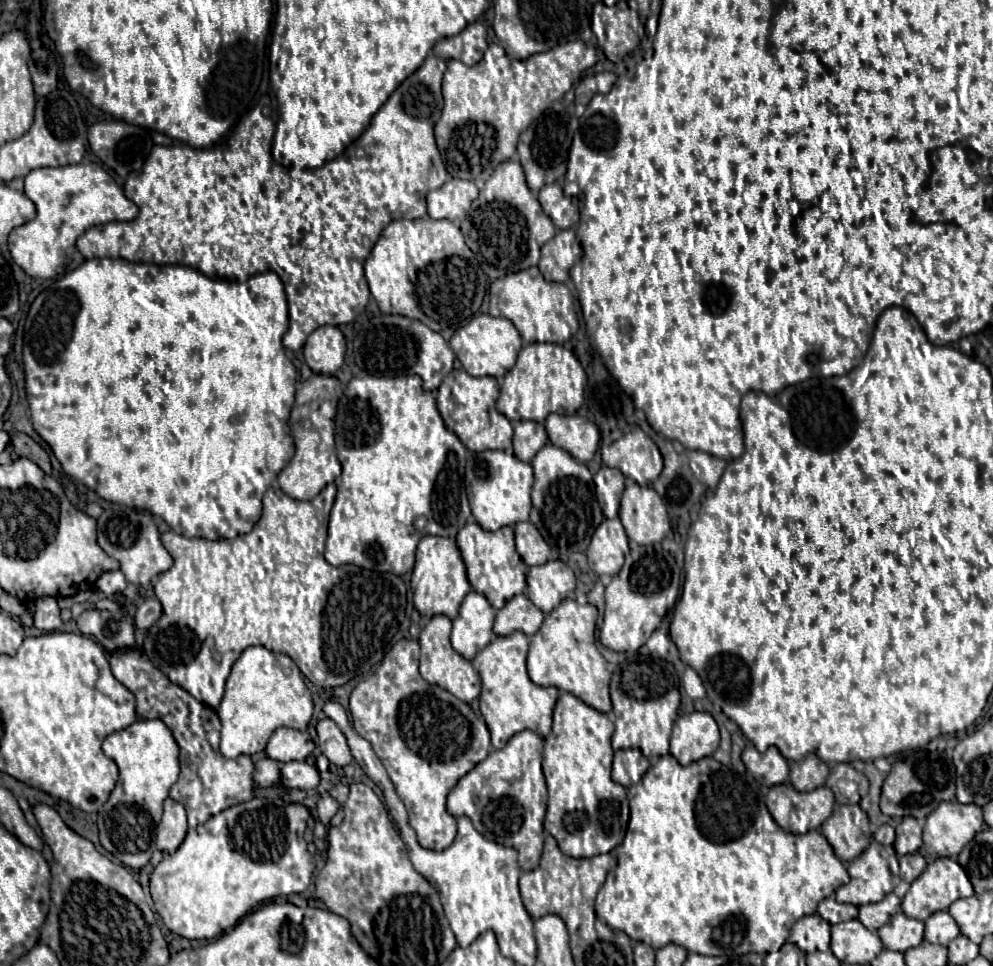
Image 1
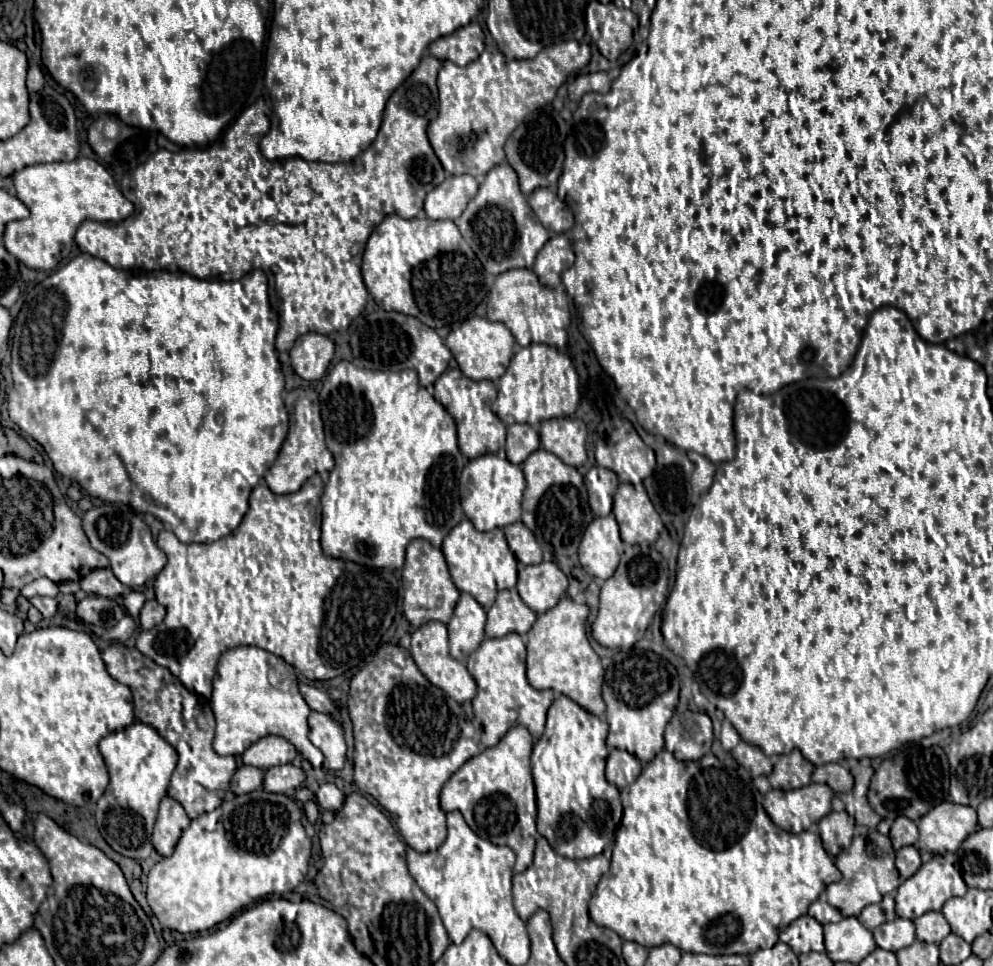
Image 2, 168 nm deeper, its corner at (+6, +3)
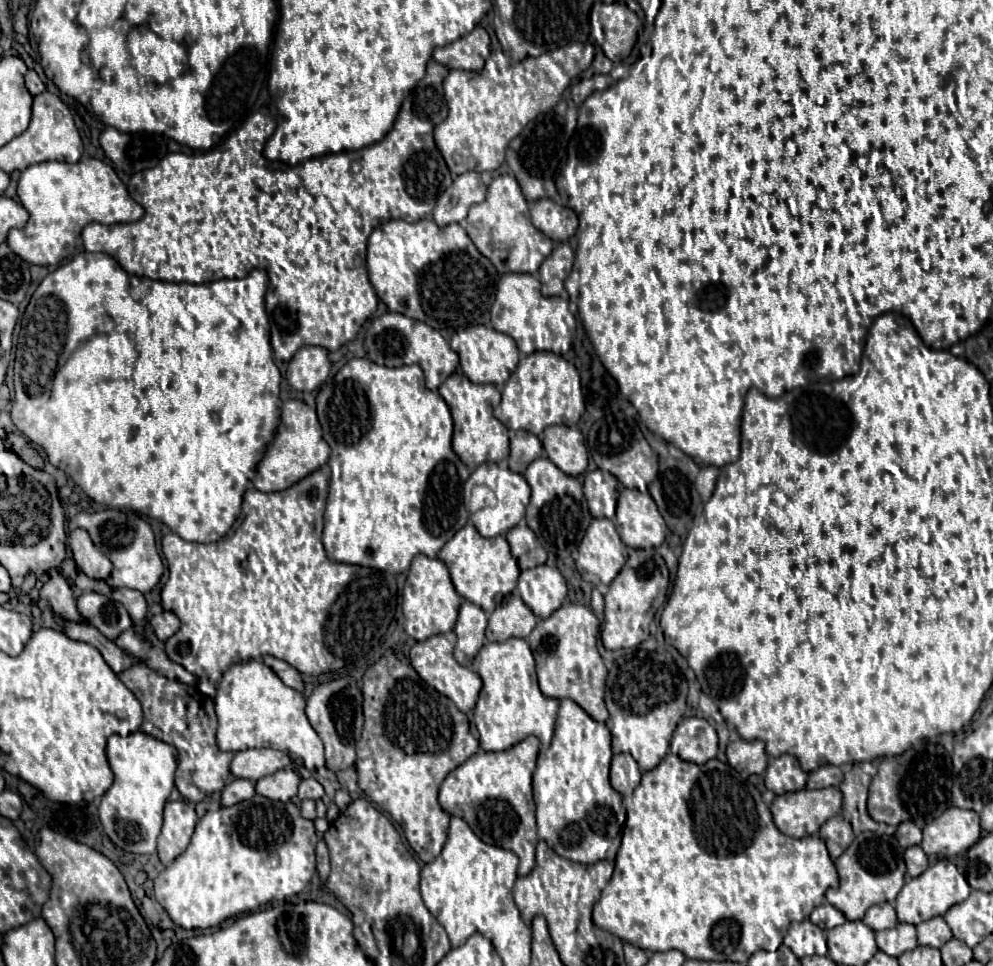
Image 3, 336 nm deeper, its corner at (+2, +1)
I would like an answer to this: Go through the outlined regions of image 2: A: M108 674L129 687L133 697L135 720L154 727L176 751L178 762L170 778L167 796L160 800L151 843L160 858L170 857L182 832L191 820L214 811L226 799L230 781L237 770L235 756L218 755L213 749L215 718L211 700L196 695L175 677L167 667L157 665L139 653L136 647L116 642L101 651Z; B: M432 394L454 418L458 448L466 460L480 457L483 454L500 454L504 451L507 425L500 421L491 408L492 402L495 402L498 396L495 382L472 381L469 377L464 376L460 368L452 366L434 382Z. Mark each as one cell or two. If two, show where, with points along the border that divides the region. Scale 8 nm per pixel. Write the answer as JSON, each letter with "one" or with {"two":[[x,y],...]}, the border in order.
{"A":{"two":[[167,796],[174,798],[191,819]]},"B":"one"}

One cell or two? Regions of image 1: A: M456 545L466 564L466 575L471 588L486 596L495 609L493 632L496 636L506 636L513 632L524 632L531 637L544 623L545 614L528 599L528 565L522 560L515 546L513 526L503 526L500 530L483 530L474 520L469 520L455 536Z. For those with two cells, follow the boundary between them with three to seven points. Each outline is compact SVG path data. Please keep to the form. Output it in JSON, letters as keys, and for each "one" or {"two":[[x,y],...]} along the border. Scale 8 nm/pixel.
{"A":{"two":[[525,592],[517,593],[495,611]]}}

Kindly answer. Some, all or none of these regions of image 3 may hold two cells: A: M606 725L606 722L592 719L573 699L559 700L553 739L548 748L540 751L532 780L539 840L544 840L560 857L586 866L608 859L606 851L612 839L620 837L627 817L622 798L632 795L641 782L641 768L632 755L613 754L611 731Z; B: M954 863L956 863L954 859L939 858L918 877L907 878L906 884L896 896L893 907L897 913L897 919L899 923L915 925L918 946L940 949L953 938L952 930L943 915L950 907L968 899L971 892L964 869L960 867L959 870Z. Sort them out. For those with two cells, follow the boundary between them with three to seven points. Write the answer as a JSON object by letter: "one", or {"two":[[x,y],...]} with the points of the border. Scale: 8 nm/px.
{"A":{"two":[[613,754],[610,759],[608,773],[609,783],[622,796]]},"B":{"two":[[942,916],[932,916],[915,925]]}}

